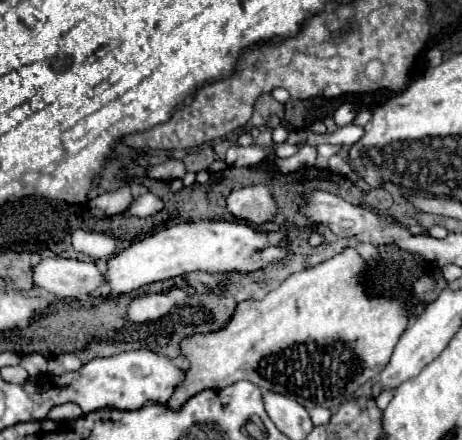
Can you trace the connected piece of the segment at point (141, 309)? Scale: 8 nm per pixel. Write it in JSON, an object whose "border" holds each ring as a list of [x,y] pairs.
{"border":[[[172,287],[164,293],[148,293],[144,297],[136,297],[130,301],[128,317],[136,323],[156,321],[162,315],[166,315],[174,305],[182,305],[182,299],[188,295],[186,287]]]}

